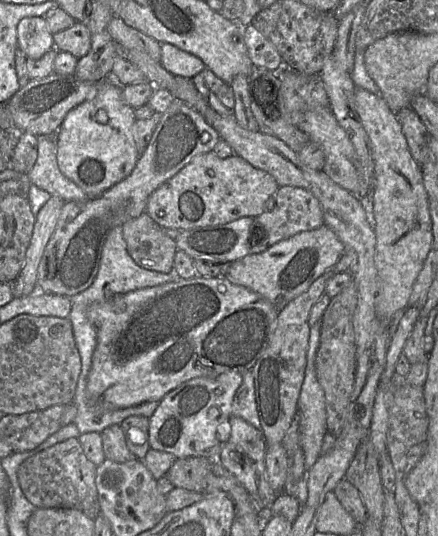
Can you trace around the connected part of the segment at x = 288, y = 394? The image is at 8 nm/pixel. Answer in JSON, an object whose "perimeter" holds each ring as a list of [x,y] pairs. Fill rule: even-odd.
{"perimeter":[[[344,253],[337,263],[318,277],[310,287],[279,309],[276,327],[265,352],[253,365],[255,397],[260,431],[268,447],[282,443],[287,430],[296,420],[297,404],[307,365],[310,329],[309,314],[313,305],[325,293],[326,283],[336,272],[349,271],[351,257]]]}

